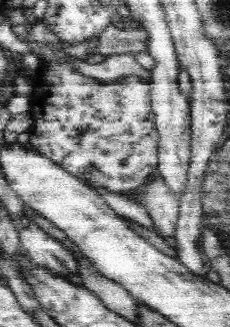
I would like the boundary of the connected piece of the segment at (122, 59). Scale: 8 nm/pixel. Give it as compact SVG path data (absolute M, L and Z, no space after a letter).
M133 53L112 54L98 64L89 64L73 57L73 67L77 68L79 73L98 81L112 82L119 77L129 75L139 76L147 82L151 81L151 71L141 66Z

